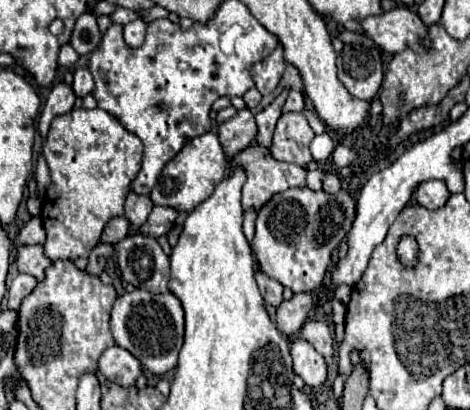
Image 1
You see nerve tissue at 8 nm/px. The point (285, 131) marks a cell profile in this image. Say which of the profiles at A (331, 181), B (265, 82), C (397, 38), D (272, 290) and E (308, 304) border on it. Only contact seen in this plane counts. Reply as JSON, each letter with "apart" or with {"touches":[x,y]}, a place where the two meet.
{"A":"apart","B":"apart","C":"apart","D":"apart","E":"apart"}

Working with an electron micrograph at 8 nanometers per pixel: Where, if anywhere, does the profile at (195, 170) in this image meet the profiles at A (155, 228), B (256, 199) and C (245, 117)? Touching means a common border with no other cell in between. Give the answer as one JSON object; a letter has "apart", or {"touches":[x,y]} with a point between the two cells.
{"A":{"touches":[168,206]},"B":{"touches":[227,165]},"C":{"touches":[220,144]}}

